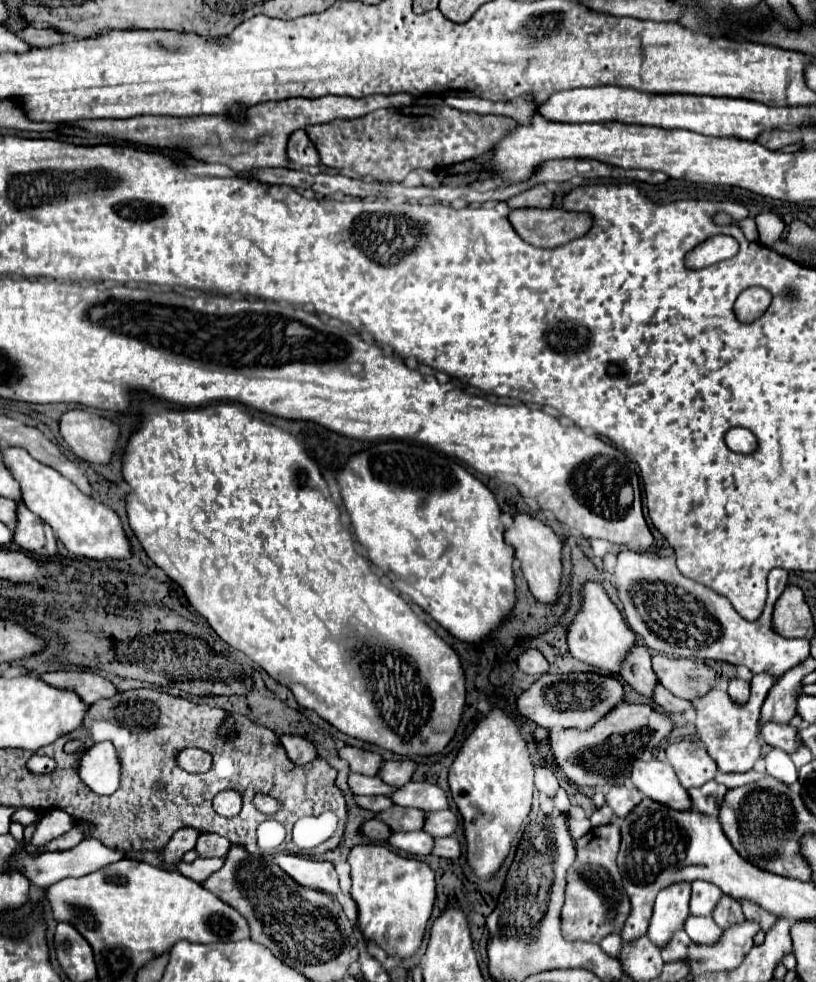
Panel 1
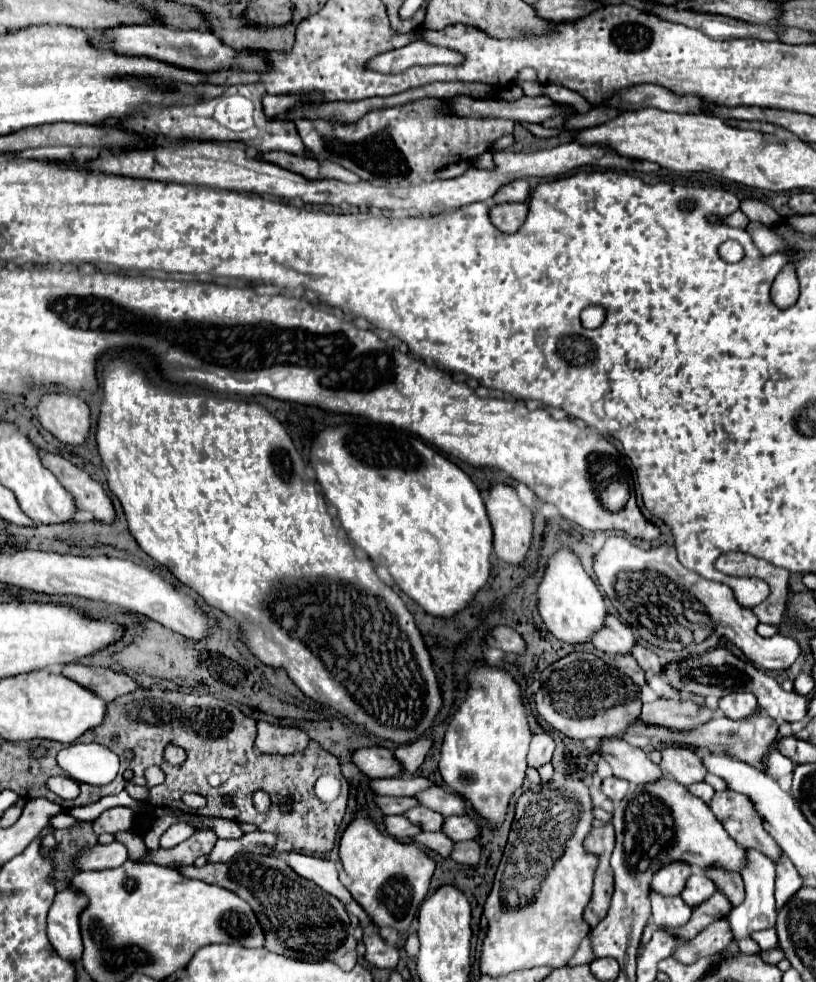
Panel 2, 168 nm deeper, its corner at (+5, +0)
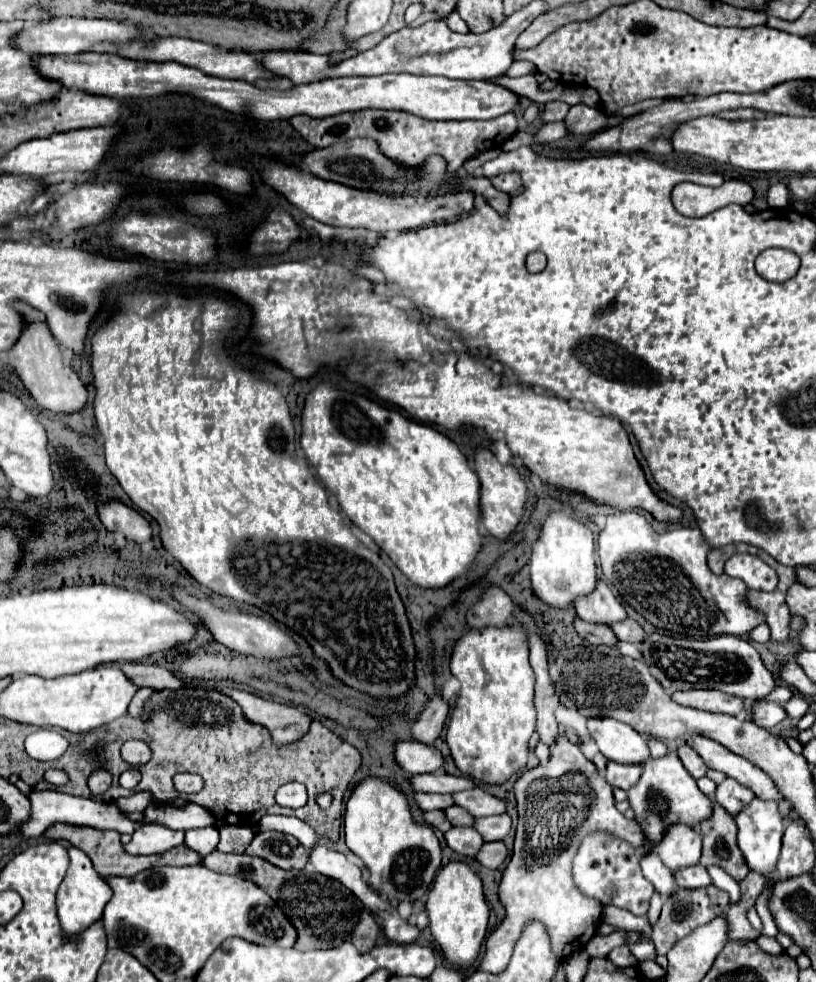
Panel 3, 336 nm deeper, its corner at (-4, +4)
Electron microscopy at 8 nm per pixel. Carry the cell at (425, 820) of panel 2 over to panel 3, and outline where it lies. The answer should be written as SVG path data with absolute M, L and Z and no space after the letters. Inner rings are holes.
M449 806L443 812L447 814L447 818L453 826L473 826L473 816L467 810L459 808L459 806Z

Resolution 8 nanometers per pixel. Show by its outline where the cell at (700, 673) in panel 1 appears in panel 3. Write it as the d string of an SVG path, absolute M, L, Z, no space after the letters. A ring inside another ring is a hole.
M627 618L625 622L619 622L619 624L615 624L615 626L611 626L611 630L617 634L619 640L631 642L631 644L639 644L639 642L643 642L643 638L645 638L643 628L641 628L635 620L631 620L631 618Z

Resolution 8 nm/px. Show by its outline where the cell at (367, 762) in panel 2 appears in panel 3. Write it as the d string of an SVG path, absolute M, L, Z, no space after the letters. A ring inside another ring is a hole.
M397 742L395 744L395 762L407 774L423 774L423 772L439 772L443 768L441 752L419 744L419 742Z

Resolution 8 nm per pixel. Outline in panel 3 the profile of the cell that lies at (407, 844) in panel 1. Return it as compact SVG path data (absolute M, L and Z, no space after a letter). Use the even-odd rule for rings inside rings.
M451 828L445 834L445 842L461 856L475 856L483 844L483 838L473 828Z

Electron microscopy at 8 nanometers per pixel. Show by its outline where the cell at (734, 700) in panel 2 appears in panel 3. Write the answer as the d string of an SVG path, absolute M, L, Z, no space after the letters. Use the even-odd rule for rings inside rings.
M761 700L747 702L745 712L747 710L751 710L751 720L761 728L773 728L787 716L785 710L775 702L761 702Z

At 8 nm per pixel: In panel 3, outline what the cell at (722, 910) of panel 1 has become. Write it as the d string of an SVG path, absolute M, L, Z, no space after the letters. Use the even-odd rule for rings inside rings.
M709 886L705 890L679 890L679 894L673 894L669 900L665 900L659 922L651 930L651 940L657 946L657 954L665 956L671 950L671 946L675 946L675 942L691 934L697 926L703 926L713 918L717 918L719 914L723 914L727 904L729 904L729 894L715 886Z

